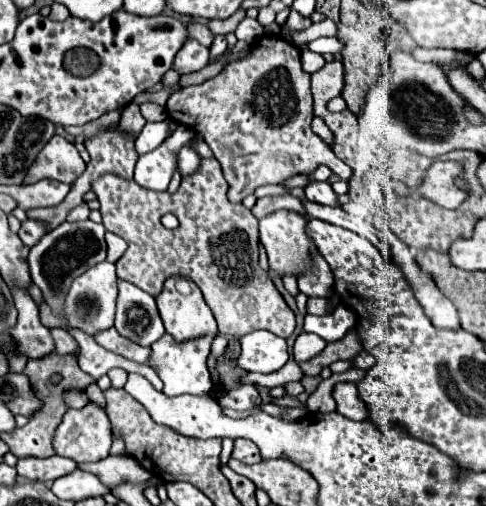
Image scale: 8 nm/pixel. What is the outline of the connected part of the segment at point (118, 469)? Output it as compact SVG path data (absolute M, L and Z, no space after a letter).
M105 457L99 463L83 463L79 465L81 469L97 475L107 487L115 487L119 483L145 483L151 479L151 473L147 471L136 459L133 457Z

